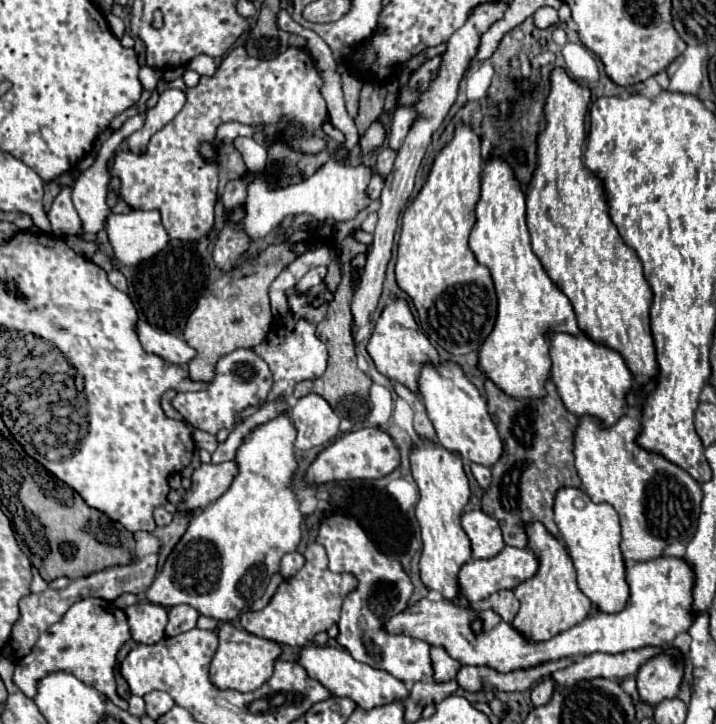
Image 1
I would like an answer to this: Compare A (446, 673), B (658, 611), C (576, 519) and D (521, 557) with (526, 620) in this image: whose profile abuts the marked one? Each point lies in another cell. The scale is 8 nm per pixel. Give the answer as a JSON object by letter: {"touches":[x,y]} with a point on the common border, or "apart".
{"A":"apart","B":{"touches":[550,637]},"C":{"touches":[575,571]},"D":{"touches":[535,570]}}

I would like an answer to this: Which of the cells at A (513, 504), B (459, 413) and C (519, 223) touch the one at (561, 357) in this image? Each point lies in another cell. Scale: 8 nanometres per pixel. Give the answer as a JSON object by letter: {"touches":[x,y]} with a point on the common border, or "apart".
{"A":{"touches":[562,399]},"B":"apart","C":{"touches":[549,346]}}

